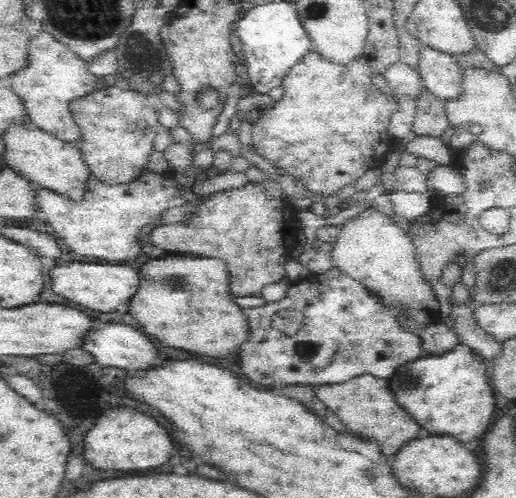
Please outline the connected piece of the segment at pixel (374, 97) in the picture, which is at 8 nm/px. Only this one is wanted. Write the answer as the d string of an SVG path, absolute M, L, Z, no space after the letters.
M311 50L308 54L303 56L303 59L295 64L287 73L281 84L284 88L284 94L279 100L274 100L271 108L268 110L259 111L258 116L262 117L256 124L253 124L252 137L253 143L251 148L260 153L264 158L271 162L275 170L282 174L288 174L300 181L302 188L315 196L336 196L344 186L354 184L365 172L370 168L375 167L376 156L380 155L381 145L383 143L392 145L394 142L387 134L388 124L392 112L397 108L397 101L384 91L380 91L372 83L372 69L368 64L368 59L365 56L355 60L354 63L344 65L337 65L330 62L328 59L321 57L315 50Z

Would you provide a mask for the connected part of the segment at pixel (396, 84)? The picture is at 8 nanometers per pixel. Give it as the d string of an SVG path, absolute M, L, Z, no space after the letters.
M398 61L394 63L384 74L388 87L396 96L404 95L408 99L417 100L425 91L423 78L418 69Z

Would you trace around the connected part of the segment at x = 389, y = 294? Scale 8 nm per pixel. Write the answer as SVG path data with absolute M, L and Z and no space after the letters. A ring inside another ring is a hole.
M371 212L345 222L334 243L331 257L336 268L358 281L372 298L378 299L400 330L418 335L427 326L441 320L440 302L432 282L423 271L420 254L407 229L380 213Z

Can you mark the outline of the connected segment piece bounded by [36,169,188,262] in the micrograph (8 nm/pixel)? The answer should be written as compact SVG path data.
M170 170L164 173L146 172L128 184L110 186L98 178L92 177L81 203L48 189L37 188L37 200L41 209L41 218L54 228L54 234L64 239L72 252L80 256L92 256L106 262L130 262L142 254L143 244L138 234L150 222L160 220L166 210L182 208L188 200L186 186L176 180Z

